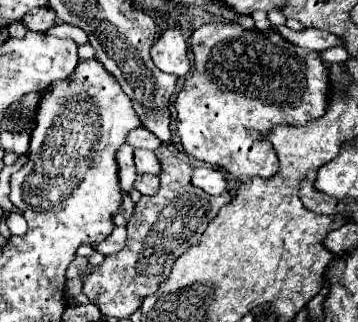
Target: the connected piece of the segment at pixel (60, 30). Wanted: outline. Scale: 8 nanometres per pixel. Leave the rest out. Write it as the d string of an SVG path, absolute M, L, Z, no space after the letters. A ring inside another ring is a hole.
M66 23L52 27L44 33L58 38L70 38L74 40L78 46L81 46L88 41L87 34L81 28Z

